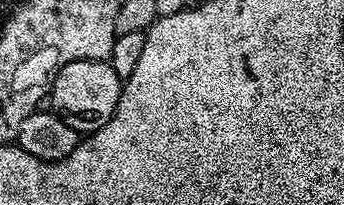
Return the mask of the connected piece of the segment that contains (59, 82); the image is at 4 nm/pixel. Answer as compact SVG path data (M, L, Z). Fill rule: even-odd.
M80 59L71 61L57 70L53 76L51 88L52 110L60 116L67 126L78 133L97 131L115 113L119 105L123 81L119 73L115 73L113 64L104 59Z

